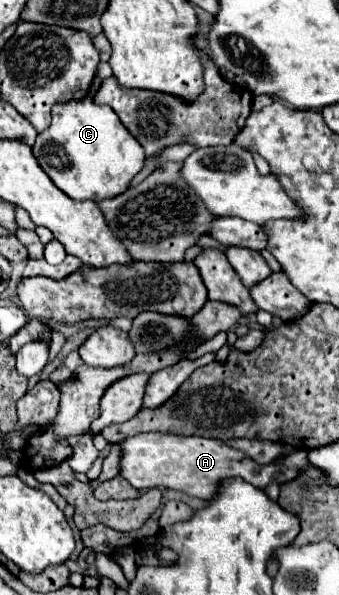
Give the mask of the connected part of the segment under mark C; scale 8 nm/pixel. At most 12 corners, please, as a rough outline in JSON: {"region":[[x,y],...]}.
{"region":[[52,108],[34,156],[66,196],[126,192],[146,160],[116,112]]}

